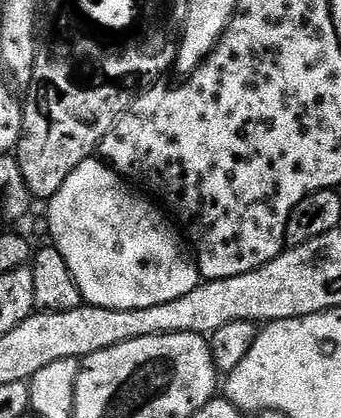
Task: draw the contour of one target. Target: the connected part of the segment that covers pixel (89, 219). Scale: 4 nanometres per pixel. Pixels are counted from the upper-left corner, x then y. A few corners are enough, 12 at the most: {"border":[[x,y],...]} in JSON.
{"border":[[104,160],[47,201],[52,248],[103,308],[171,303],[199,270]]}

